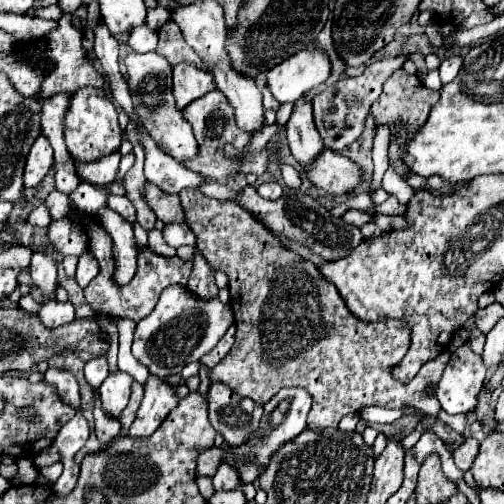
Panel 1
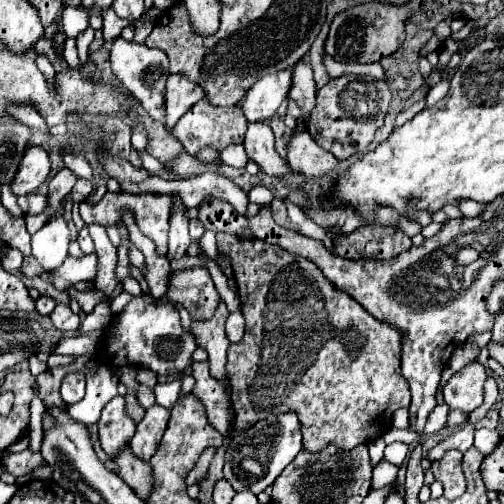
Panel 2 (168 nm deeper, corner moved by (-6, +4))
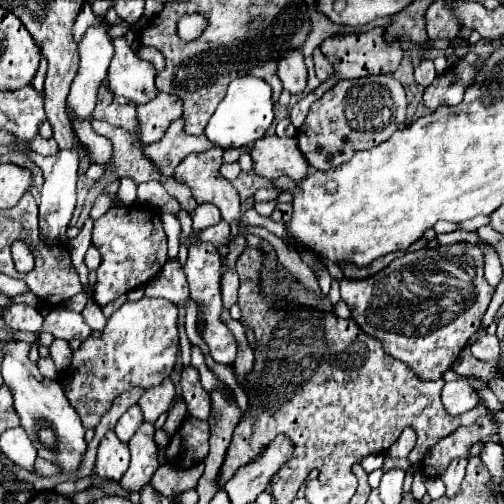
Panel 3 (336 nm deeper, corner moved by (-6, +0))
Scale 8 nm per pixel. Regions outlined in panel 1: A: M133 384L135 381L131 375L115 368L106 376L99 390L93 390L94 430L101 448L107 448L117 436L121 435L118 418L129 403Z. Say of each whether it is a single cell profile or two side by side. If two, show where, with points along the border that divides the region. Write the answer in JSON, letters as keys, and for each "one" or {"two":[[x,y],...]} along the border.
{"A":{"two":[[99,390],[98,399],[100,405],[109,415],[117,419]]}}

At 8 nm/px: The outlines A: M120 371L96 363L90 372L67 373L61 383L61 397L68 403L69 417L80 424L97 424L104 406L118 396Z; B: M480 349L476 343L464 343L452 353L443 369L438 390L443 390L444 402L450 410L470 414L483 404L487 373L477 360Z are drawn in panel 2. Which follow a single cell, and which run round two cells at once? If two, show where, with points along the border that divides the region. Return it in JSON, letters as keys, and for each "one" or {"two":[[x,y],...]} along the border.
{"A":{"two":[[86,373],[84,375],[83,396],[79,401],[68,403]]},"B":{"two":[[476,361],[472,361],[458,370],[445,383],[443,389]]}}

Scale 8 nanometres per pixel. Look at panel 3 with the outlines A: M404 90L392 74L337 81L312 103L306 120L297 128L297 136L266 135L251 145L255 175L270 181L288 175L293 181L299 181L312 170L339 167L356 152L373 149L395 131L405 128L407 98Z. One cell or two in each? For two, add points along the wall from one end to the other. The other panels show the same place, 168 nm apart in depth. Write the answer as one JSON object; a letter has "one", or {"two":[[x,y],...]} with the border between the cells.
{"A":{"two":[[297,135],[299,148],[313,169]]}}

